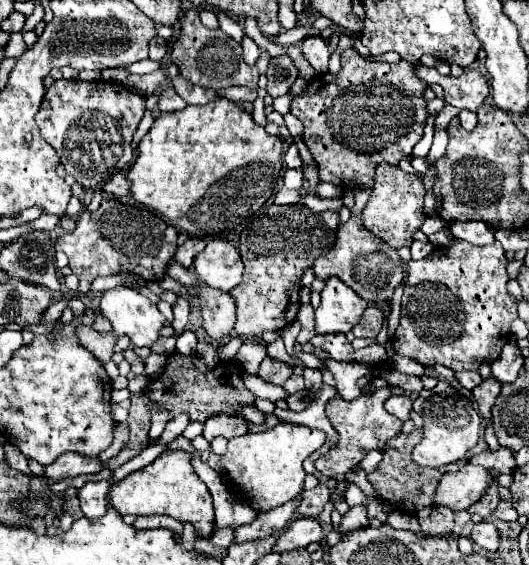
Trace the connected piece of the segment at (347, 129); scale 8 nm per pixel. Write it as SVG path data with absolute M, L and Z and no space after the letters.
M354 49L342 53L342 69L332 75L316 75L302 95L296 95L292 101L290 113L304 123L304 143L308 145L312 157L318 163L320 181L334 183L338 187L372 187L374 185L374 167L382 161L398 165L400 159L412 153L412 147L422 139L424 125L428 119L426 101L424 101L426 83L416 77L408 61L398 63L378 63L362 59Z

